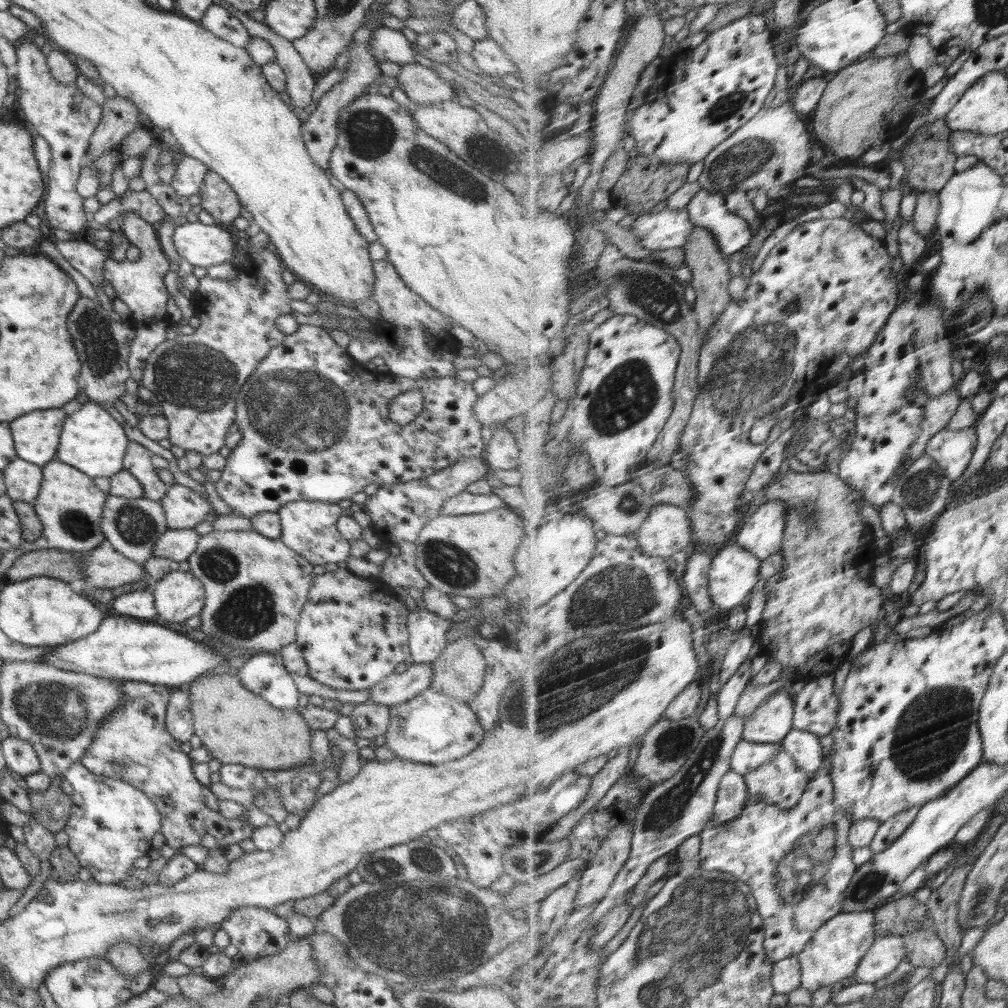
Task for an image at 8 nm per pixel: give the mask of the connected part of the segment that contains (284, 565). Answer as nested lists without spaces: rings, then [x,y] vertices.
[[[213,530],[206,535],[200,535],[200,540],[197,542],[196,552],[193,552],[188,558],[190,572],[200,580],[204,588],[204,608],[199,614],[201,618],[200,631],[205,634],[204,642],[210,644],[210,646],[224,647],[228,650],[242,649],[247,650],[247,652],[253,653],[268,653],[276,654],[282,650],[284,646],[292,644],[291,642],[296,641],[296,626],[298,625],[298,620],[300,617],[300,611],[310,597],[310,588],[312,587],[312,582],[314,580],[315,574],[312,571],[313,564],[310,564],[300,553],[288,548],[281,540],[270,539],[266,536],[258,534],[256,531],[242,531],[242,530],[226,530],[218,531]]]

